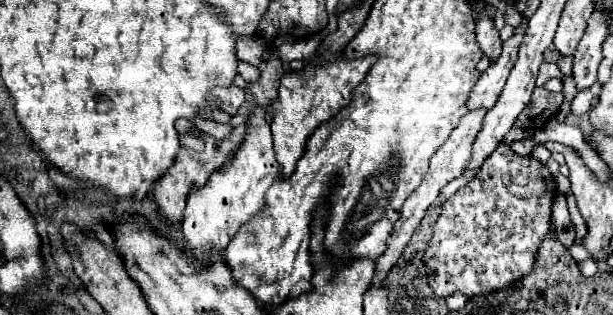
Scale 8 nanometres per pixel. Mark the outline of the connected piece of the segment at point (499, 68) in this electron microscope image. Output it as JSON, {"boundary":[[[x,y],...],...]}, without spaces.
{"boundary":[[[526,21],[516,29],[514,37],[510,37],[508,41],[504,41],[502,45],[502,55],[498,57],[498,61],[494,65],[490,65],[478,79],[478,83],[474,85],[472,93],[470,93],[470,99],[466,103],[468,111],[474,111],[474,109],[486,109],[490,111],[490,107],[494,107],[504,83],[506,83],[506,77],[510,73],[510,69],[514,67],[516,59],[518,59],[518,47],[522,43],[522,37],[526,33]]]}

